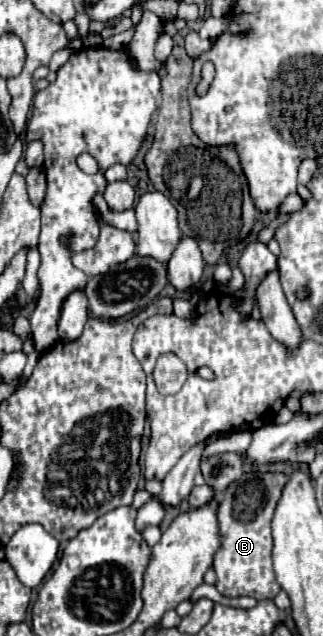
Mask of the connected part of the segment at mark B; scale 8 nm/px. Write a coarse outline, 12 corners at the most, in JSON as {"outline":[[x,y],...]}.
{"outline":[[246,472],[218,506],[222,596],[274,598],[270,520],[288,476]]}

